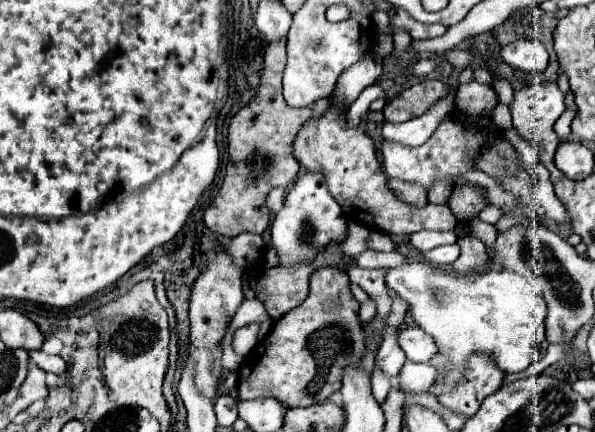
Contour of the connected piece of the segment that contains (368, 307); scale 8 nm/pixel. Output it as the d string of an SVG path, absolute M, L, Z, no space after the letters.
M367 299L365 303L361 303L361 309L359 309L359 317L361 317L361 323L365 325L369 319L373 319L377 313L377 305L373 299Z

